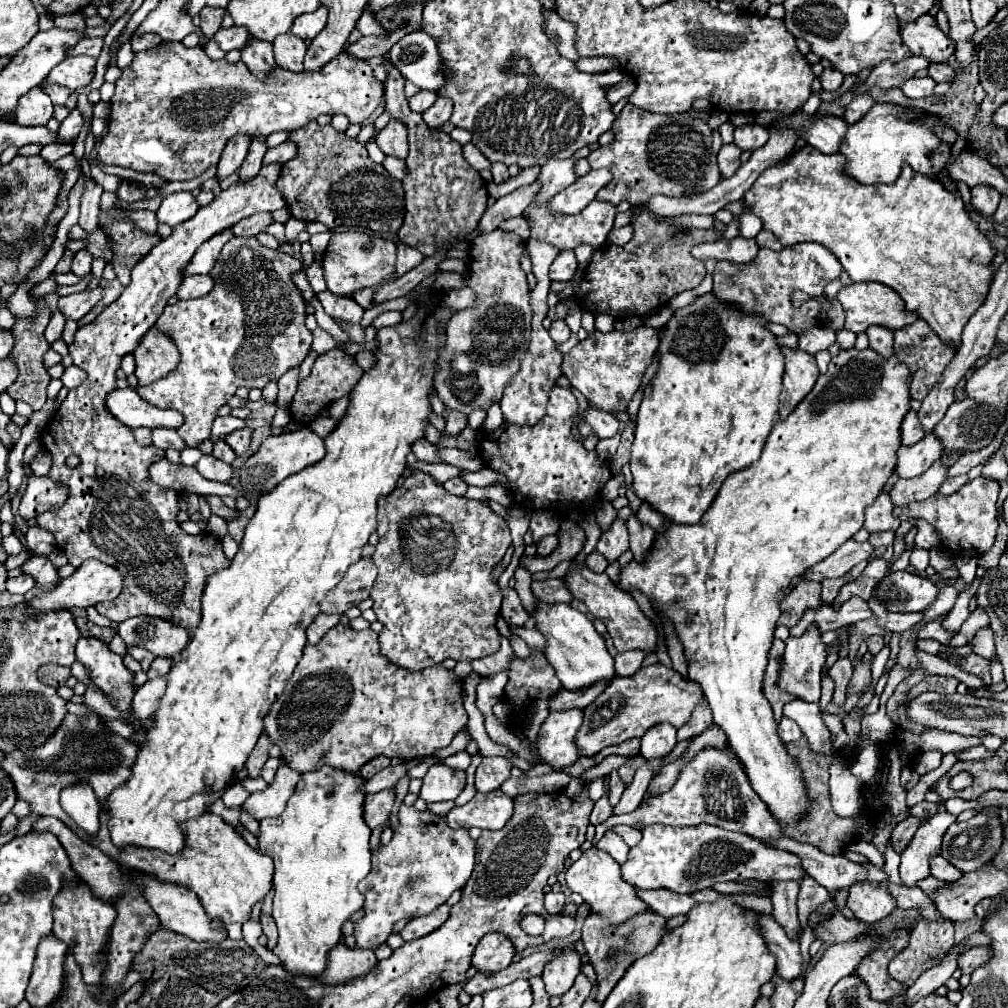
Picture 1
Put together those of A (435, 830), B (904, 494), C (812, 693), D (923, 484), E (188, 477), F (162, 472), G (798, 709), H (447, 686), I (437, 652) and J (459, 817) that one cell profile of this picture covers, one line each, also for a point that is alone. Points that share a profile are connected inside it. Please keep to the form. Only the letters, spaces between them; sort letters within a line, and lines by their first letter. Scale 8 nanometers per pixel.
A
B D
C
E F
G
H
I
J

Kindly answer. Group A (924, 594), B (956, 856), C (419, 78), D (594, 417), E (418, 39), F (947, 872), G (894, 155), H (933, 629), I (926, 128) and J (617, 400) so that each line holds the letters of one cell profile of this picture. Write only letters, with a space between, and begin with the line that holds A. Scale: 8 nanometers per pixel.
A
B
C E
D
F
G I
H
J

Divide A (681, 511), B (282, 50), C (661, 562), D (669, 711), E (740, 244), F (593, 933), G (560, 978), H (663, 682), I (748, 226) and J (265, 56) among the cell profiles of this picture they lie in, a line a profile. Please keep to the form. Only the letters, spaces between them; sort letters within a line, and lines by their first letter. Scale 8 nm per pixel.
A
B
C
D H
E
F
G
I
J

